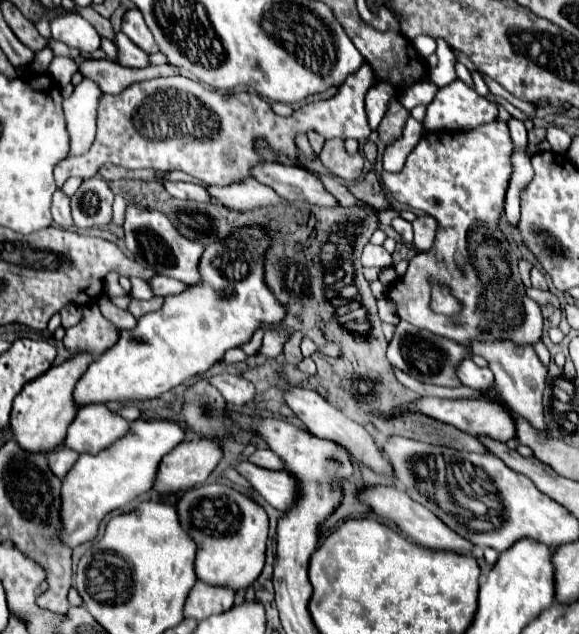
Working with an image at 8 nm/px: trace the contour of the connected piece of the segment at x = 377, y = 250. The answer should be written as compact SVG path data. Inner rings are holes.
M367 243L365 245L365 261L363 261L363 267L387 267L387 265L393 265L391 255L383 247L377 247L373 243Z

